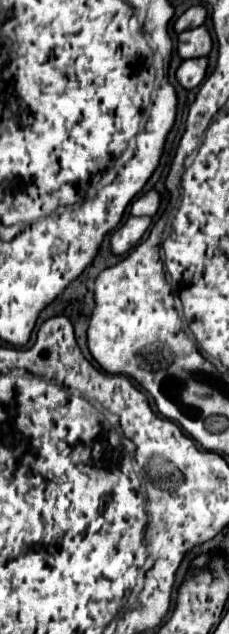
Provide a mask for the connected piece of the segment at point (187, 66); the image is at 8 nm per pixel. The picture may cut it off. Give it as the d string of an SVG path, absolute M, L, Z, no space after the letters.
M194 58L194 60L184 60L180 64L180 68L176 70L176 80L182 88L190 90L196 88L206 74L206 66L208 66L208 58Z

